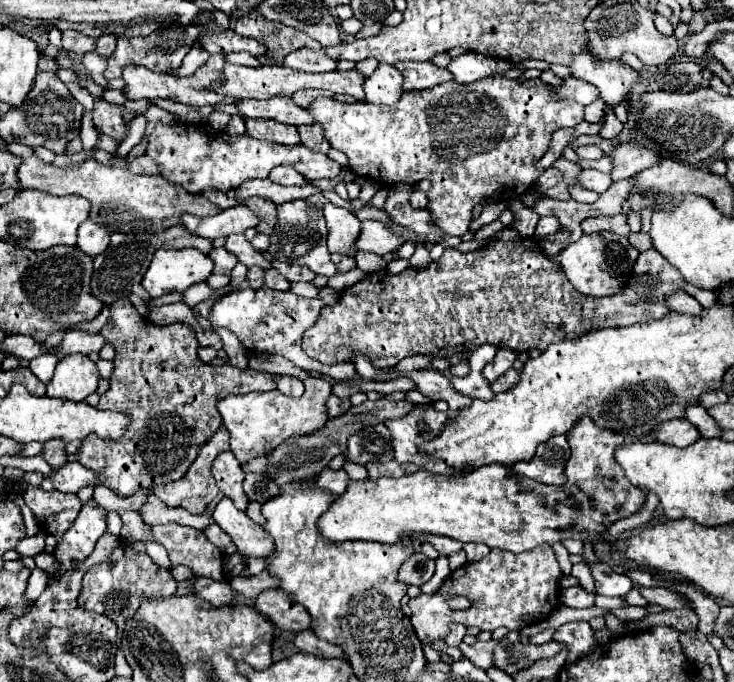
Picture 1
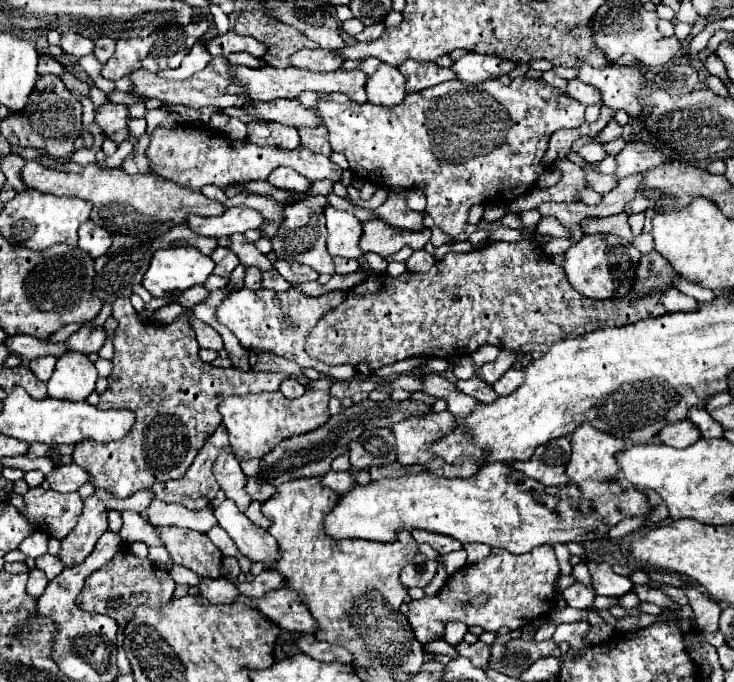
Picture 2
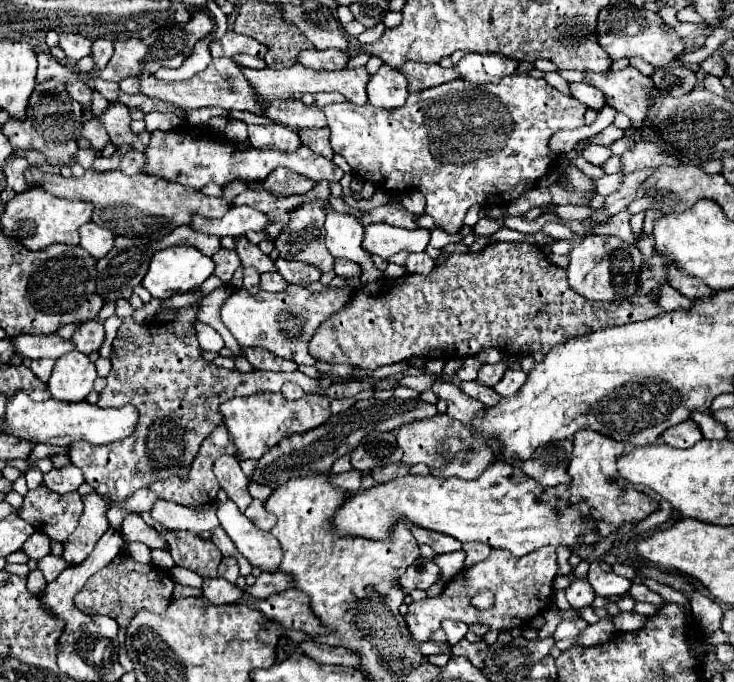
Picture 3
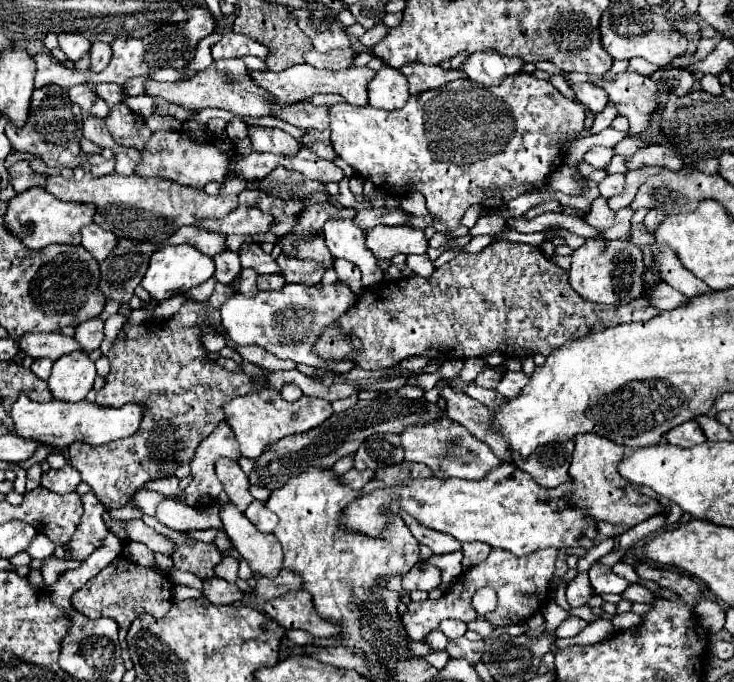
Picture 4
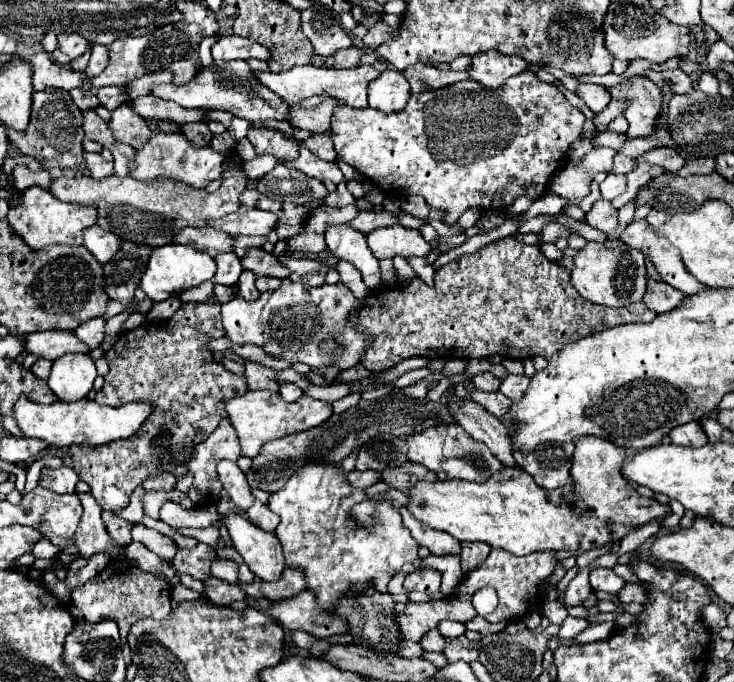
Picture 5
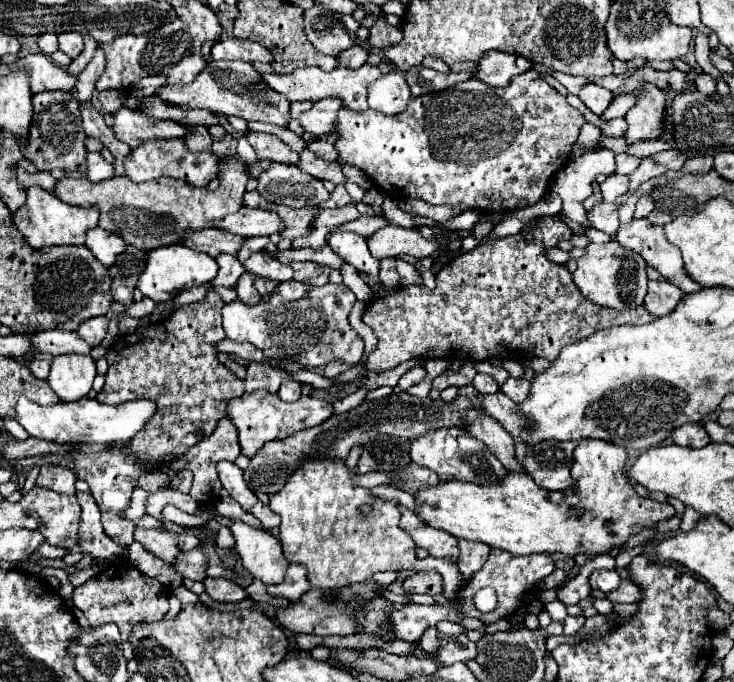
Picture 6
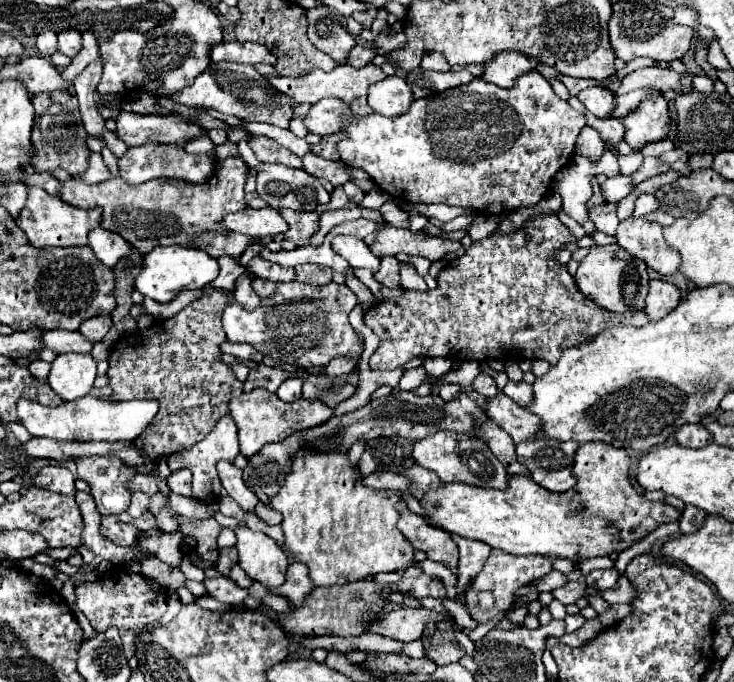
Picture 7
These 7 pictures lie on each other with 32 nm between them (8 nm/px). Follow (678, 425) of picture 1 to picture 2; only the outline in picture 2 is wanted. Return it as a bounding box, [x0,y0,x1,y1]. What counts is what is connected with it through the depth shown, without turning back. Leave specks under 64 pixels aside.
[658,420,700,448]

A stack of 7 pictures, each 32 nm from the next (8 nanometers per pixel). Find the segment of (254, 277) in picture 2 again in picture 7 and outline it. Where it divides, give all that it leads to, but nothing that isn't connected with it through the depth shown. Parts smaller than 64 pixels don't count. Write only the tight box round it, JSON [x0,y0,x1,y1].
[234,276,260,310]

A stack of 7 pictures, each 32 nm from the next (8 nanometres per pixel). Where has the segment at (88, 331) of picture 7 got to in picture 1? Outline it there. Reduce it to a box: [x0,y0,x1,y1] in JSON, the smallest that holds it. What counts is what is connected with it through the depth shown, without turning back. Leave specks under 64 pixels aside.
[58,330,104,356]

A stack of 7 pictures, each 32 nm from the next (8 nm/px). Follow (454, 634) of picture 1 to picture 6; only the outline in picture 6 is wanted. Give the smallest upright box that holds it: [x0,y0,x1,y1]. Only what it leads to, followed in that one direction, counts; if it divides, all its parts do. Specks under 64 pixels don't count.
[436,620,464,636]

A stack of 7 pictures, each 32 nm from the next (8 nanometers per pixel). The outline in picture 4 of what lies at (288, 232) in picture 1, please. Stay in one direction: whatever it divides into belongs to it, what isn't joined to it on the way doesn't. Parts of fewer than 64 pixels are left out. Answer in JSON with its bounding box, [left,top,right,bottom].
[278,202,356,268]

